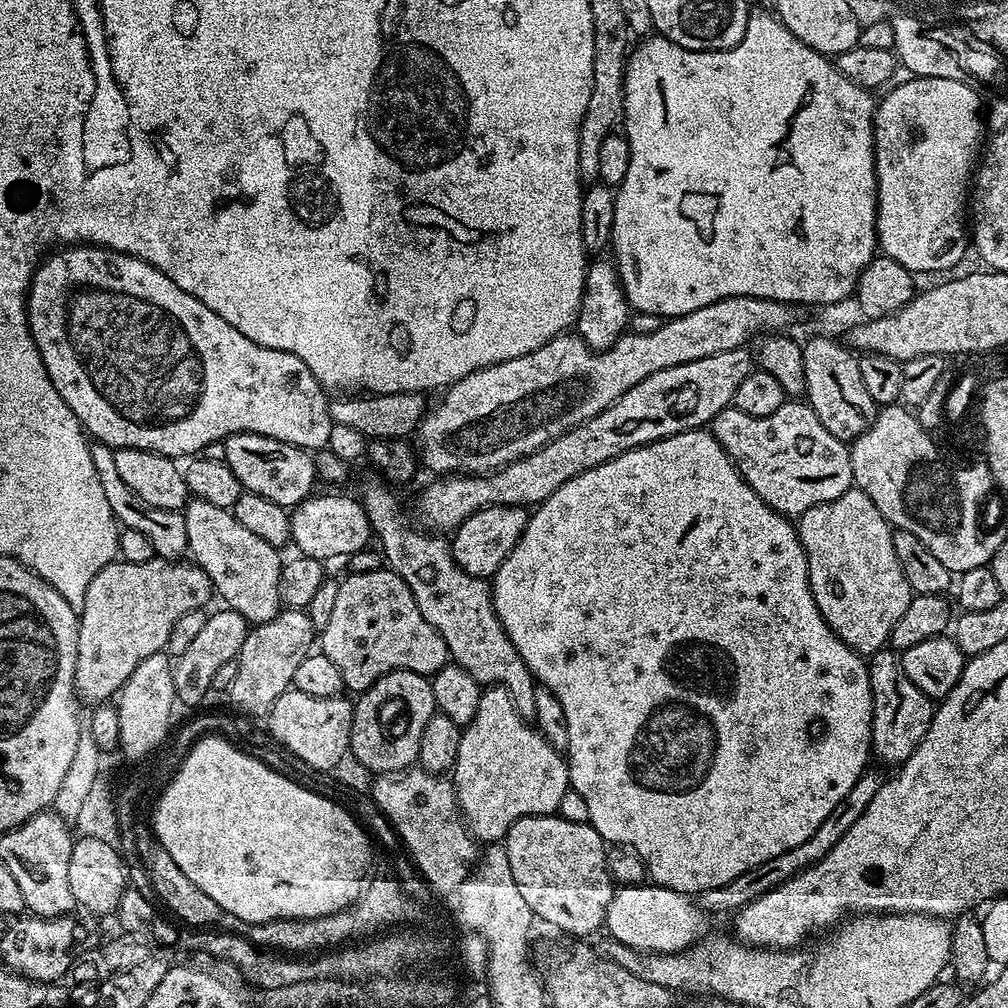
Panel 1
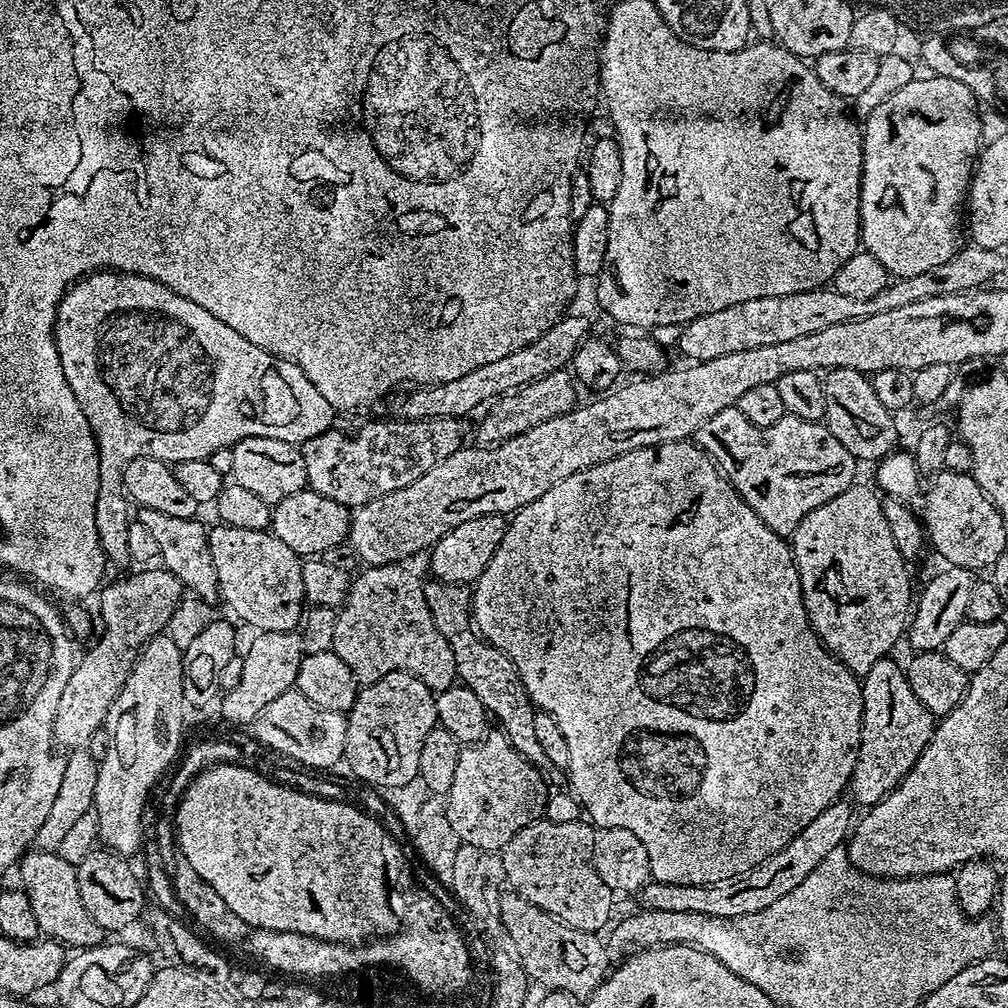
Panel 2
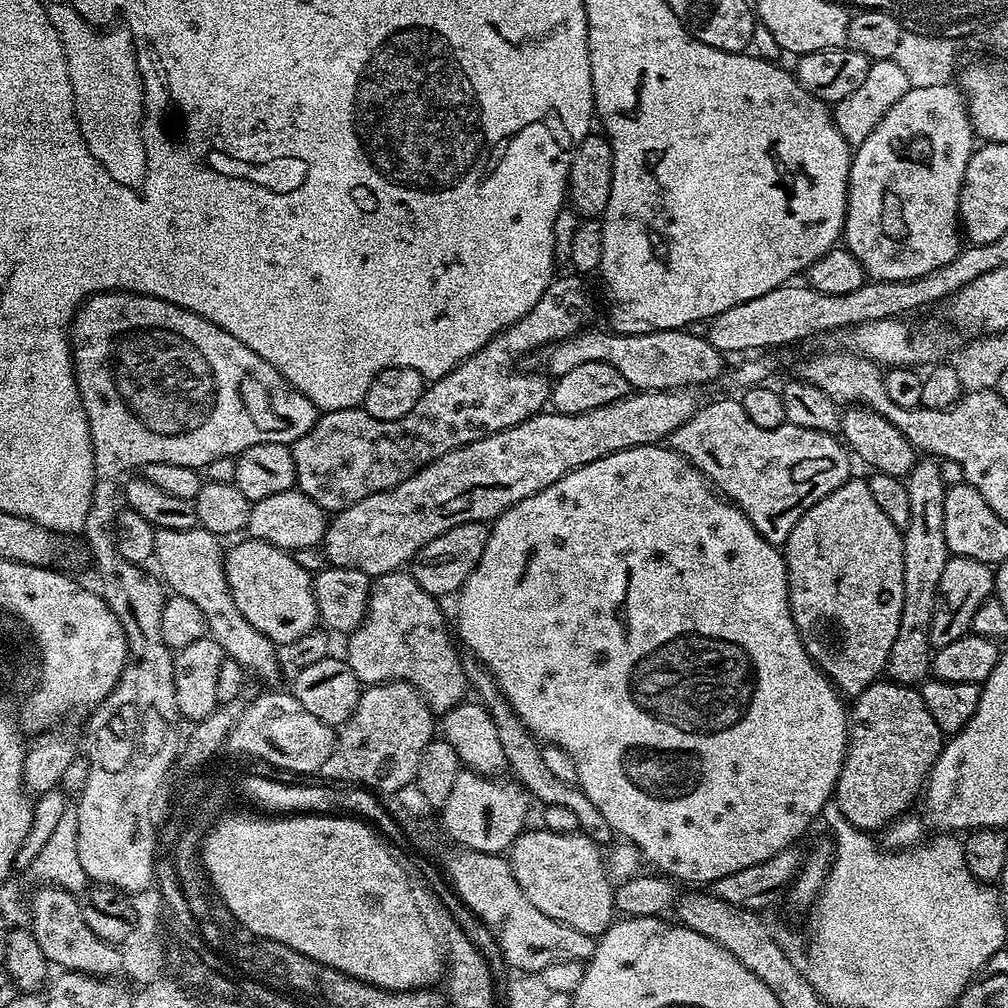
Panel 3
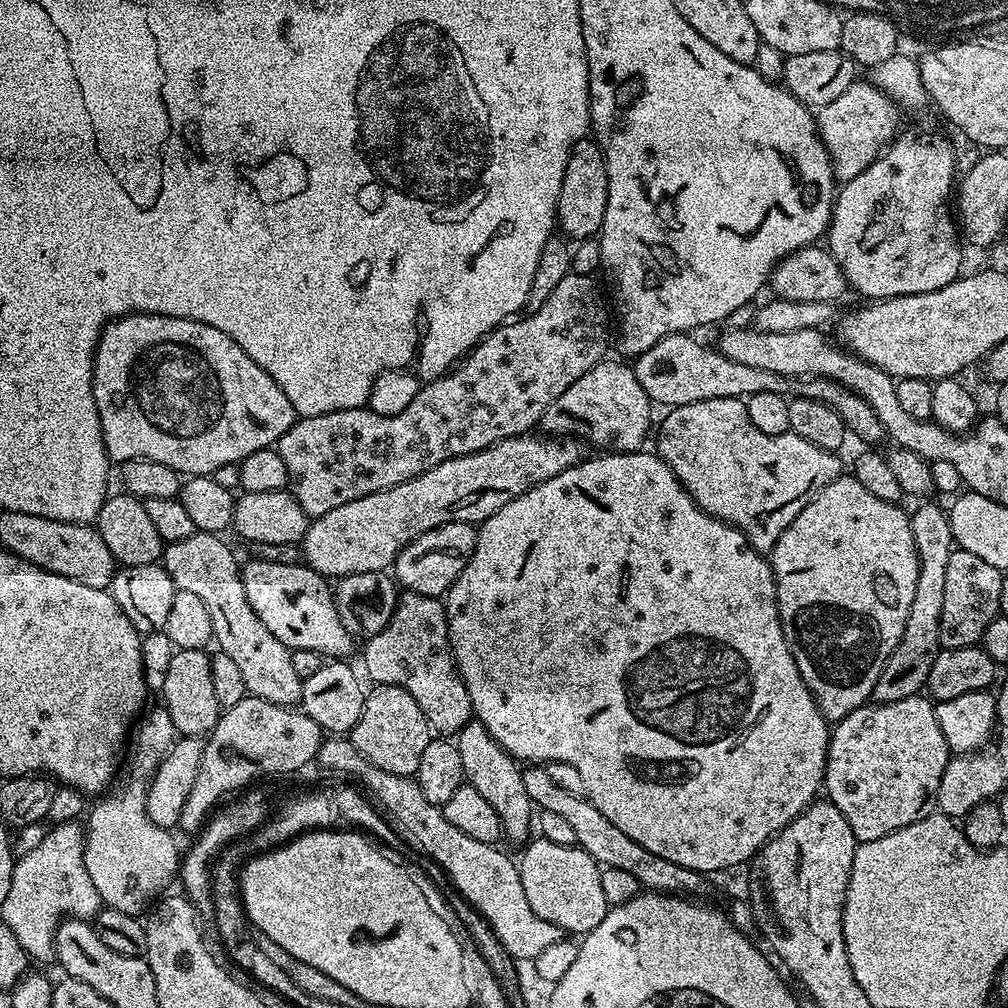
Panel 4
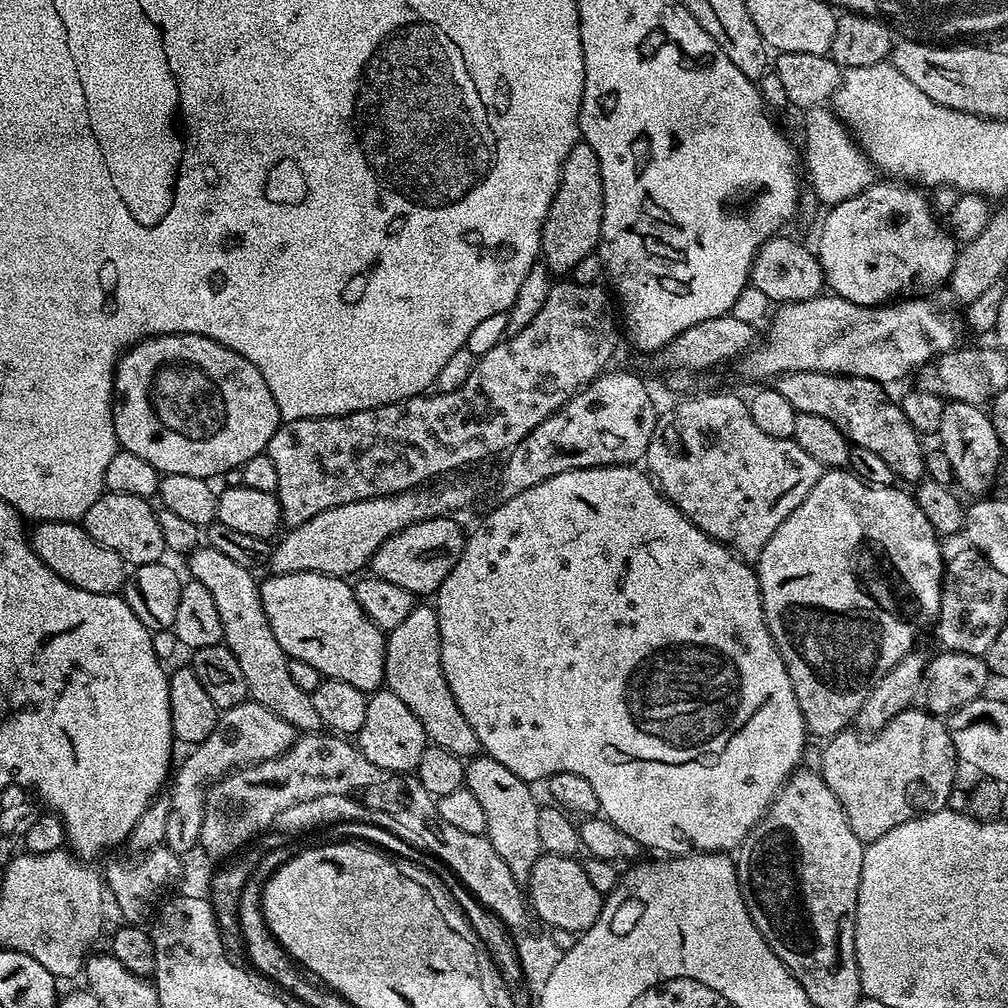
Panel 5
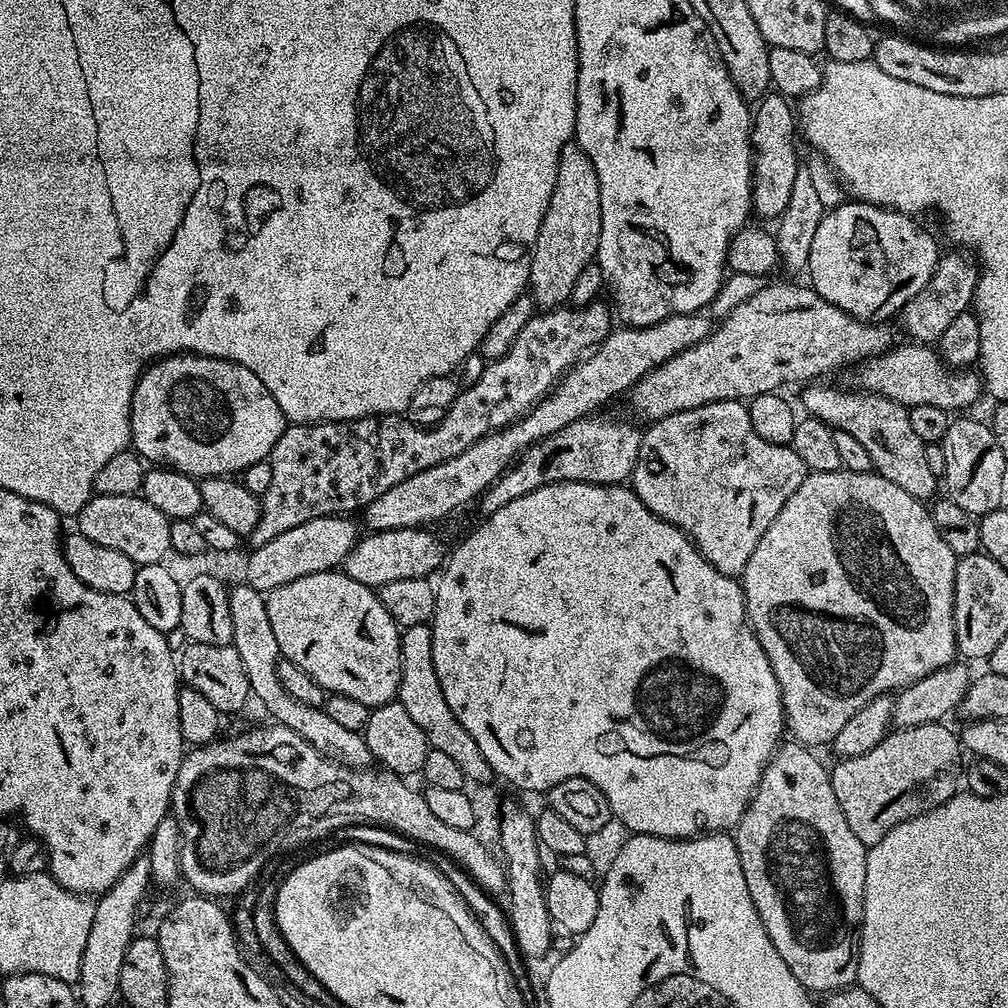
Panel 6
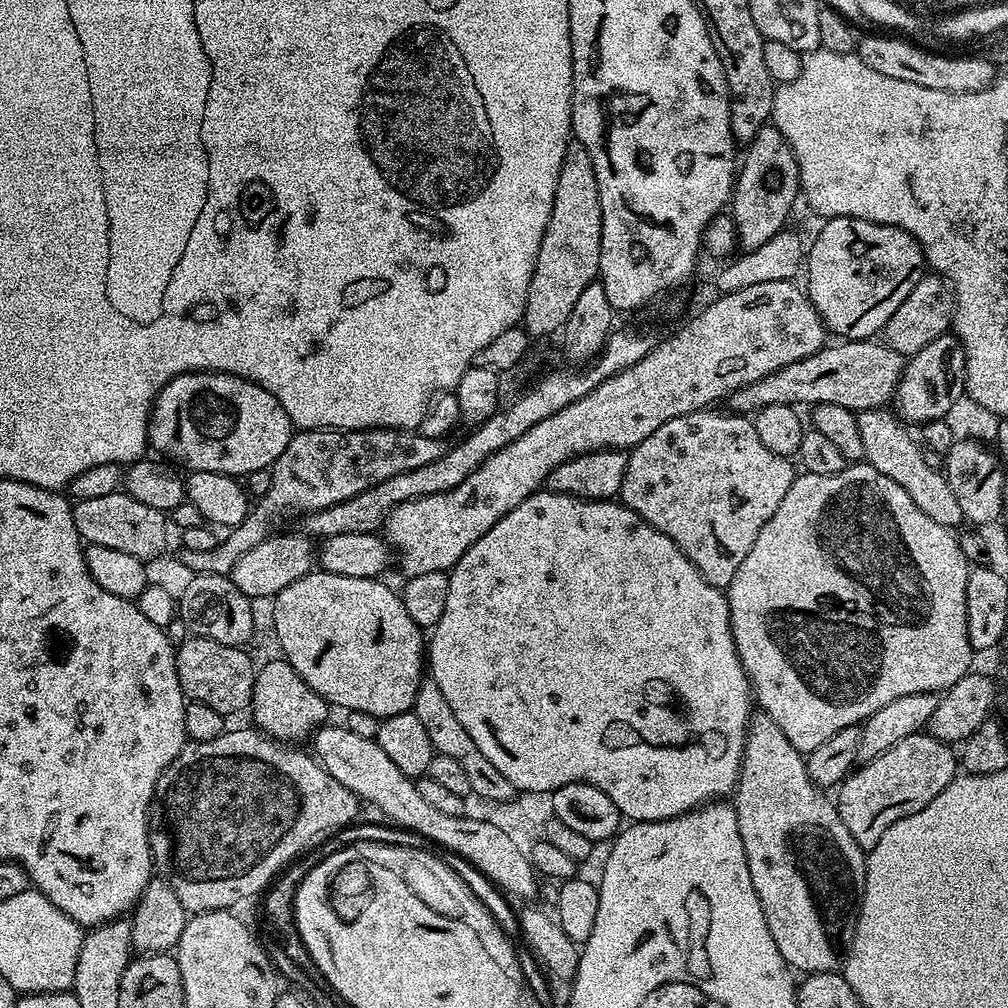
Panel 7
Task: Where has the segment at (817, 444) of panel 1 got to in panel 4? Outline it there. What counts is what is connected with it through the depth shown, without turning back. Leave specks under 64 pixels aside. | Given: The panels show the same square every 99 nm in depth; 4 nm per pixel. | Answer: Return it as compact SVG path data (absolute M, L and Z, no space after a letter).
M735 396L690 402L686 406L672 408L669 413L660 424L655 451L664 459L666 466L674 470L678 482L682 482L699 508L706 515L742 532L755 552L771 553L778 538L782 538L782 530L786 530L786 526L790 526L790 522L794 522L806 506L810 506L812 499L842 474L841 457L837 453L813 446L811 442L806 442L806 438L798 438L798 434L793 432L773 436L762 434L762 430L750 422L744 400Z

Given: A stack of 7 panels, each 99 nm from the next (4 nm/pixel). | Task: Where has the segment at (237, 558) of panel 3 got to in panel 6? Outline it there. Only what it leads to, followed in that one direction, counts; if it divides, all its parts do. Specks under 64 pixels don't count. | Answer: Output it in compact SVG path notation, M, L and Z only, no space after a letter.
M333 570L315 572L306 578L298 578L286 586L278 586L273 592L267 593L266 599L268 602L266 614L270 614L270 626L274 629L274 638L278 638L278 650L281 657L294 662L294 666L302 666L302 670L306 670L306 674L310 674L310 678L314 678L314 682L318 682L318 686L322 686L325 693L354 698L370 710L383 704L391 704L399 697L400 675L402 674L402 650L400 649L402 629L394 622L394 618L390 616L390 610L386 610L386 606L382 604L379 595L373 589L362 586L362 582L354 582L354 578L350 578L342 570Z

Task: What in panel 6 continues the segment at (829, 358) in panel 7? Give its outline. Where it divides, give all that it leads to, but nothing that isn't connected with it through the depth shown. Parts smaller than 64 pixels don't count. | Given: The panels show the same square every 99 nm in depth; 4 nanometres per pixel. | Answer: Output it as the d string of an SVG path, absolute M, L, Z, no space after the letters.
M915 342L903 343L897 343L888 351L879 352L877 356L863 361L855 369L855 387L882 398L890 398L906 409L914 406L938 406L950 414L968 410L982 396L982 377L979 371L949 368L935 347Z

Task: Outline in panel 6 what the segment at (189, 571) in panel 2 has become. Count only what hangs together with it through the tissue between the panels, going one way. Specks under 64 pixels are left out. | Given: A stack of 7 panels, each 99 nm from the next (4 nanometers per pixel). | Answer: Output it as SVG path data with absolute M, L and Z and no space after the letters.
M240 582L229 591L230 620L234 626L232 647L238 650L238 658L242 658L242 666L246 669L246 682L249 693L260 699L260 704L273 716L275 723L282 728L294 730L298 738L310 742L314 750L347 768L364 770L373 763L372 751L366 746L363 735L354 730L345 730L339 722L334 722L323 707L306 706L306 702L298 702L286 686L278 678L278 666L281 654L278 650L278 638L274 638L274 629L270 626L270 614L266 614L268 605L265 593L254 590L249 584Z

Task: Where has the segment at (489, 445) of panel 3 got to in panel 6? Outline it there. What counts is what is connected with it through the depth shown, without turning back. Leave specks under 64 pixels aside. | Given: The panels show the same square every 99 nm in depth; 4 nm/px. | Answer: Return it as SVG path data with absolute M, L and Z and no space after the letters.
M344 514L310 518L310 522L302 522L302 526L294 526L294 530L286 530L286 534L278 534L278 538L252 548L244 564L243 583L267 594L278 586L286 586L315 572L339 569L358 539L356 524L352 520L355 519Z

